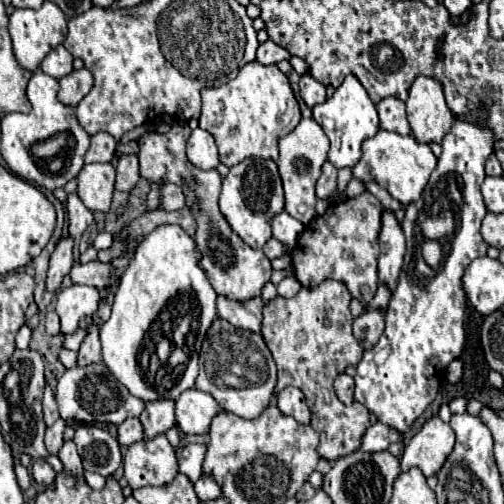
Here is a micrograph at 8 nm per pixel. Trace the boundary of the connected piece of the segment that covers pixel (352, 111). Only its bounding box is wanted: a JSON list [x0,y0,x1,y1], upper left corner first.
[313,75,379,167]

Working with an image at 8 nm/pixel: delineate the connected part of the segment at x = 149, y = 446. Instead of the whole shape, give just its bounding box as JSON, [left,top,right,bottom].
[123,435,179,487]

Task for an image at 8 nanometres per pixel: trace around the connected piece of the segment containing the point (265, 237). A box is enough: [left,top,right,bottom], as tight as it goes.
[219,159,285,249]

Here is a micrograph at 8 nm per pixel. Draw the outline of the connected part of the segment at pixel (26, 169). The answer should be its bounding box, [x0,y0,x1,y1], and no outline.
[1,71,89,189]

